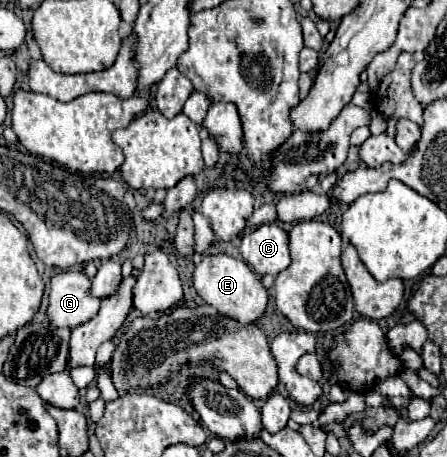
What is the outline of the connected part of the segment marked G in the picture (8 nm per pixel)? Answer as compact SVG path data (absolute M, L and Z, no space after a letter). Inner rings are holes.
M81 270L59 272L49 284L49 320L57 328L77 328L99 312L101 300L91 296L91 280Z

